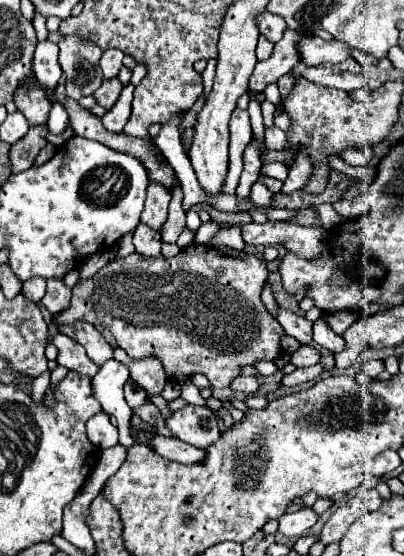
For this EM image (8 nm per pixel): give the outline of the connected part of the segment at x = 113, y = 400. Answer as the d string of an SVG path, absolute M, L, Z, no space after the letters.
M107 360L101 370L91 378L93 384L93 396L99 400L103 412L109 416L115 416L119 420L119 444L129 448L134 444L133 438L129 436L129 426L131 426L131 410L129 404L125 402L123 396L123 386L129 380L129 370L117 362L117 360Z

